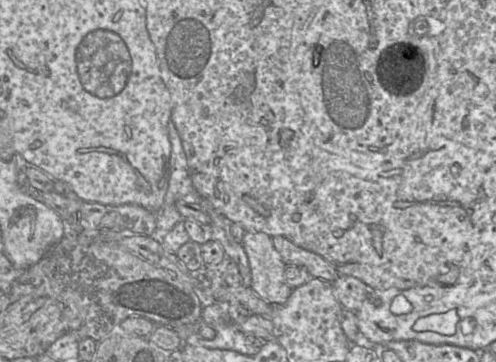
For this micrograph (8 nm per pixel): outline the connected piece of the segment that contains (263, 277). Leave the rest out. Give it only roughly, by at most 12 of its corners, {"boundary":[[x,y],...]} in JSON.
{"boundary":[[246,232],[249,287],[272,306],[293,289],[272,237]]}

